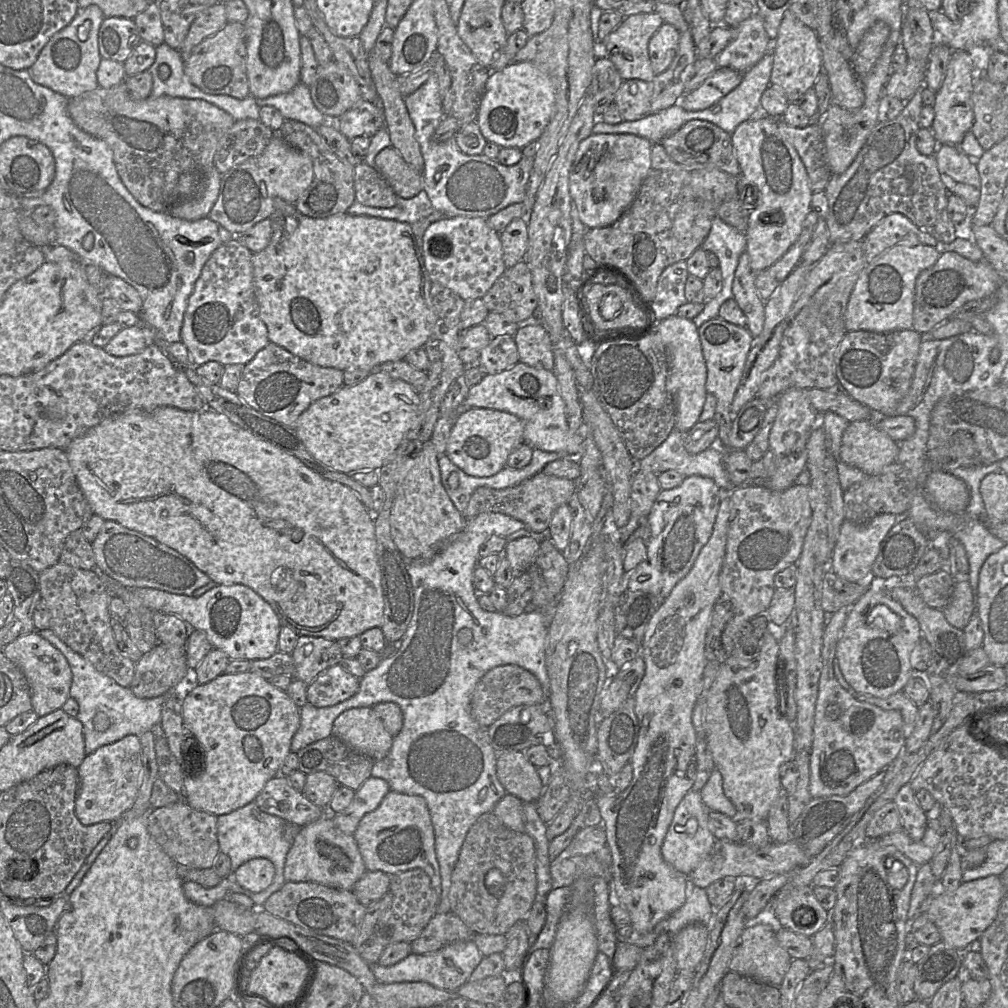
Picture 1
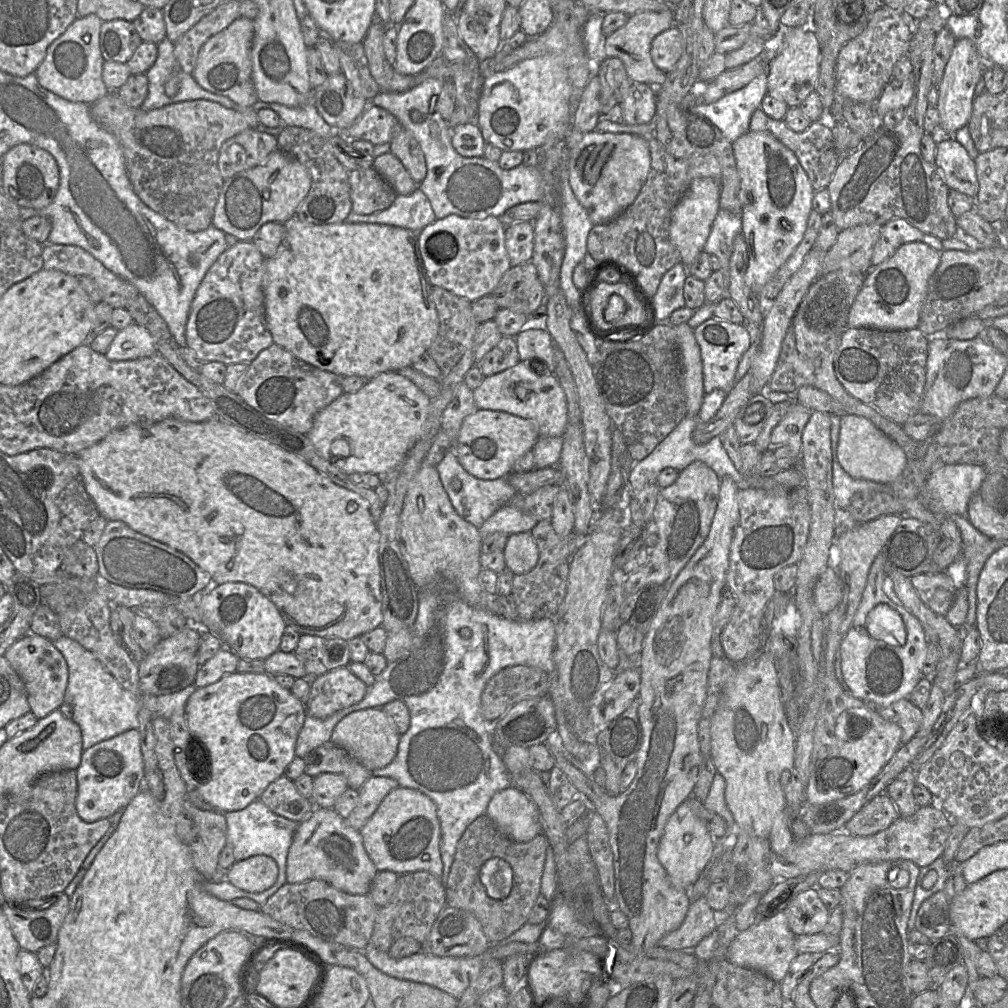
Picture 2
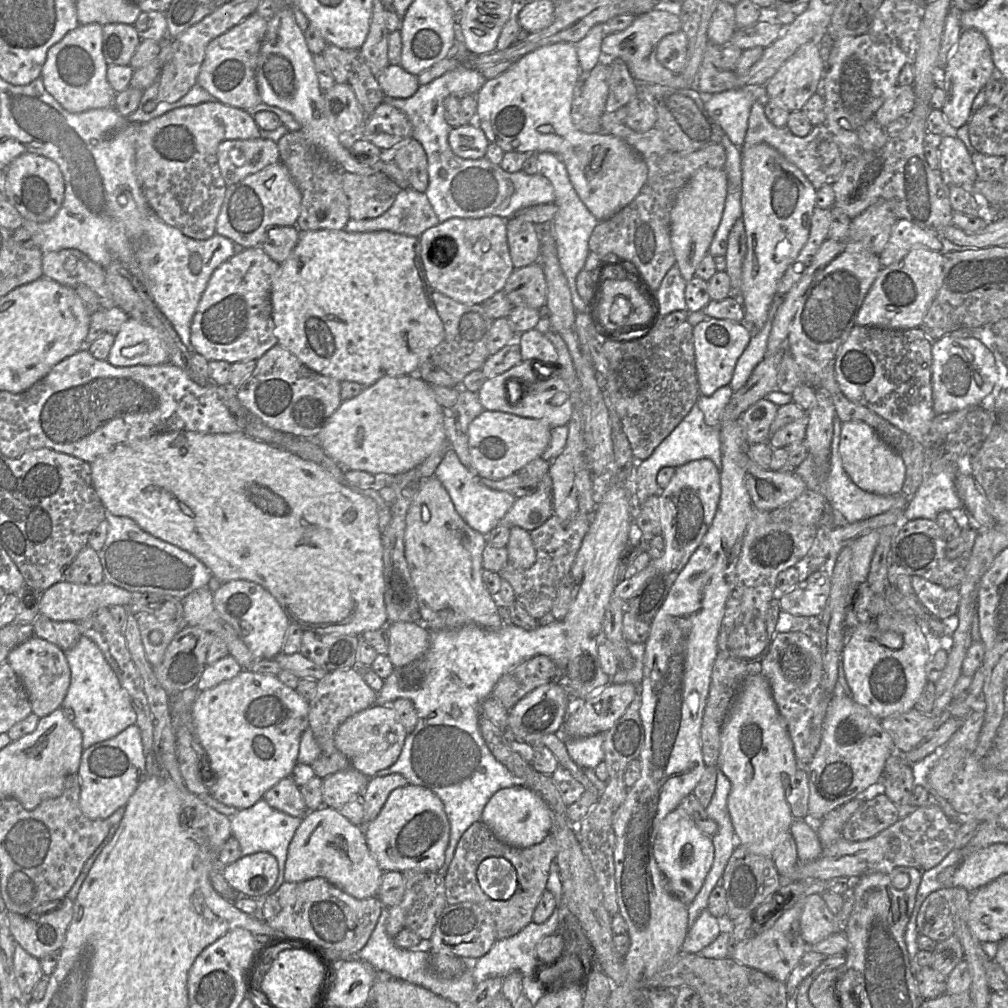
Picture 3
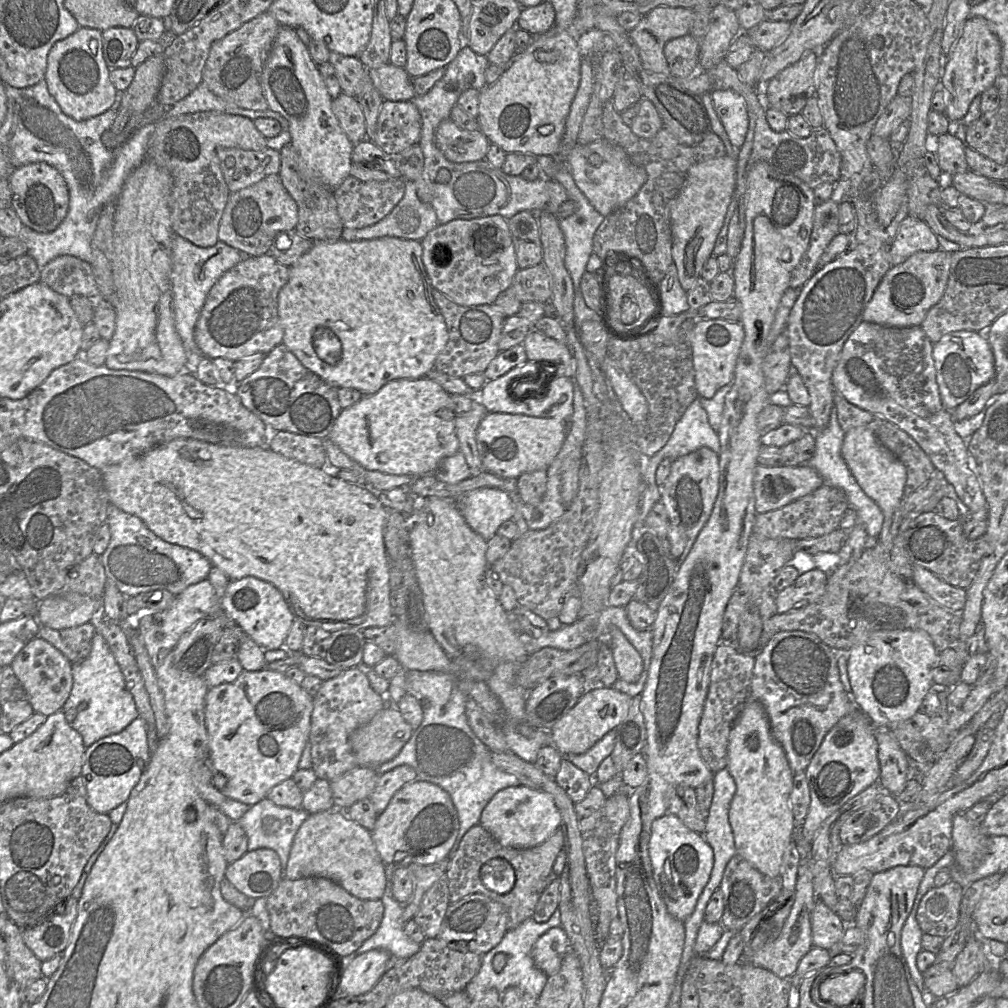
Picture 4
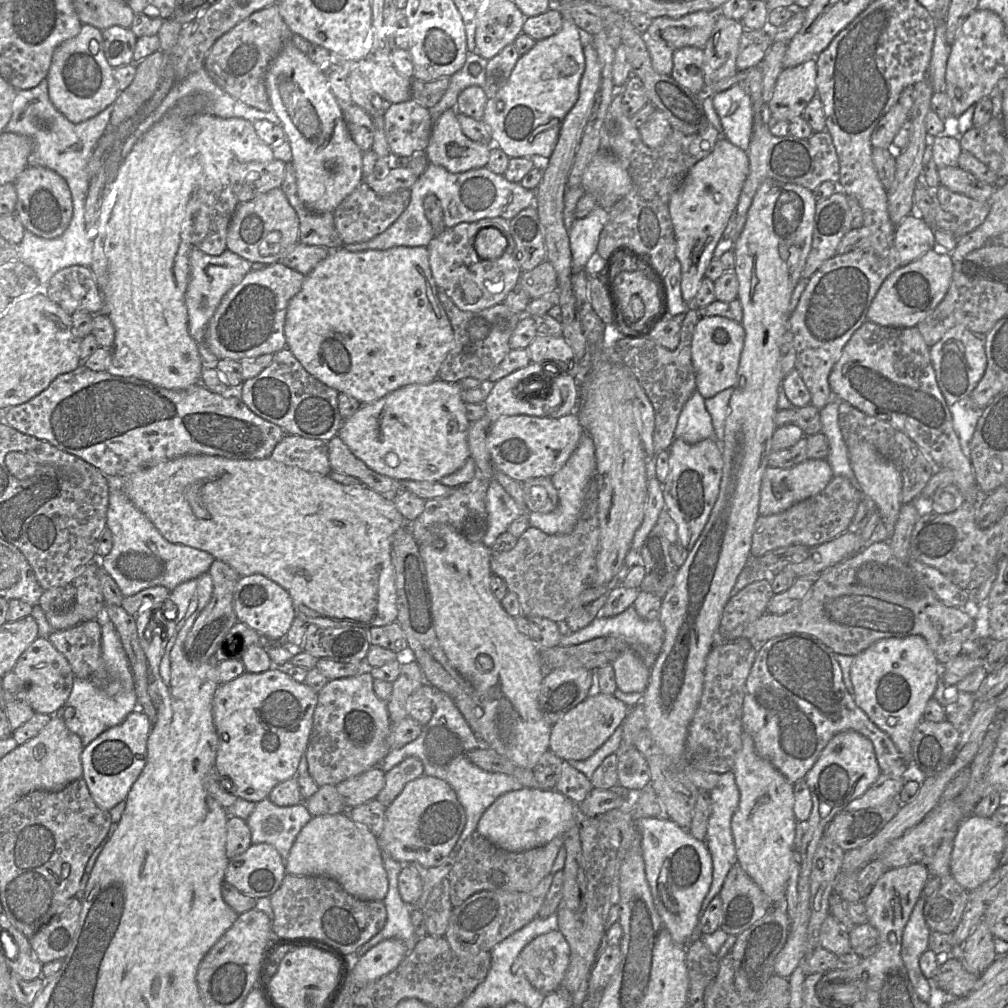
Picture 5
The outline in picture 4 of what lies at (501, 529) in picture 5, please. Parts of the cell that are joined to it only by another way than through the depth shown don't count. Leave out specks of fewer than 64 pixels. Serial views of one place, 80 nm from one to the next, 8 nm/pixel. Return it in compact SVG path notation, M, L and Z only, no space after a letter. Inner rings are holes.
M490 487L467 493L461 497L458 506L467 524L486 541L493 538L499 526L511 520L517 511L510 494Z

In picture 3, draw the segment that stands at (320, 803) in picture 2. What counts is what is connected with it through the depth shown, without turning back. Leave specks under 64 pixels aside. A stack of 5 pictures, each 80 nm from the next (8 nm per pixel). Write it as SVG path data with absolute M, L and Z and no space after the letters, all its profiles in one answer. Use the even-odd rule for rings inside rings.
M354 767L322 779L323 806L339 810L353 797L362 794L369 778Z

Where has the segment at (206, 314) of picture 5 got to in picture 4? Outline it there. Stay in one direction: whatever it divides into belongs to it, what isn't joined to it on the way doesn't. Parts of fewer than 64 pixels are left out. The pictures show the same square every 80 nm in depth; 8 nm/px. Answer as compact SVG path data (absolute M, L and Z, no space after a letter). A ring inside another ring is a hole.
M178 234L174 235L171 272L173 313L176 330L188 353L195 353L201 359L205 356L195 340L197 320L212 286L226 271L243 258L239 250L225 244L223 241L219 240L212 247L199 247Z

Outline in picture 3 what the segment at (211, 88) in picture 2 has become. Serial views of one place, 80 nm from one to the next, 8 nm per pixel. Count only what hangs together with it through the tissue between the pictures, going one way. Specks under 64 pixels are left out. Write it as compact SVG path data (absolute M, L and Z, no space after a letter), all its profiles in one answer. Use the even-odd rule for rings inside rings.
M253 13L207 45L197 83L216 101L245 111L262 103L256 67L267 24L267 19Z

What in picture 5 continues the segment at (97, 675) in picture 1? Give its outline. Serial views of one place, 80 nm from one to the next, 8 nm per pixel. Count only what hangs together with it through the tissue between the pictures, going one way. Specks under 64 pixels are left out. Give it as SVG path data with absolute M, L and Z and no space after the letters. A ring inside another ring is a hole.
M104 615L99 618L102 626L102 658L111 682L103 689L90 680L74 678L73 688L66 702L66 707L75 708L76 713L72 719L65 720L65 725L80 737L84 747L104 731L122 723L128 714L138 709L134 679L121 639L109 618Z

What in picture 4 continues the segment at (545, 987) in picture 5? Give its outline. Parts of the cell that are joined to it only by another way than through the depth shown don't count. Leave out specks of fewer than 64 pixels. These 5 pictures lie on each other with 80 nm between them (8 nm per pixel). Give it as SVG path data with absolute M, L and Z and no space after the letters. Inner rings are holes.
M556 927L548 930L534 943L531 955L535 966L547 977L551 977L559 972L570 949L565 931Z

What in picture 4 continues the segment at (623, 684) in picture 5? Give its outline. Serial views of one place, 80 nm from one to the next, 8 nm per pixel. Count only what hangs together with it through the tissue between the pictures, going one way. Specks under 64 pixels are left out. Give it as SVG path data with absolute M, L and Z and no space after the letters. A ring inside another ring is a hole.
M611 626L605 640L612 650L618 678L627 683L636 682L644 667L639 652L616 626Z

